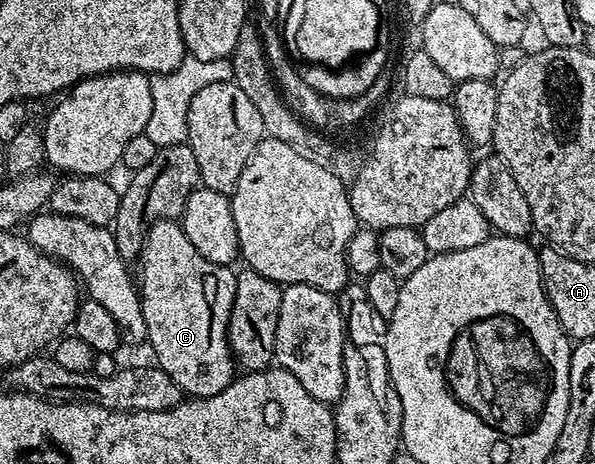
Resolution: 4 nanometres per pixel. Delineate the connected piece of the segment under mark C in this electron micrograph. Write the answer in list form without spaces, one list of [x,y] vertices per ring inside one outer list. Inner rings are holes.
[[[174,218],[155,220],[146,229],[146,240],[140,253],[141,264],[140,295],[146,340],[154,351],[157,366],[171,376],[172,382],[187,397],[220,394],[220,390],[224,390],[224,386],[228,386],[236,376],[236,364],[232,359],[230,343],[226,340],[230,311],[236,294],[235,273],[227,265],[208,262],[208,258],[204,258],[204,254],[200,254],[200,250],[188,242],[181,223]]]

